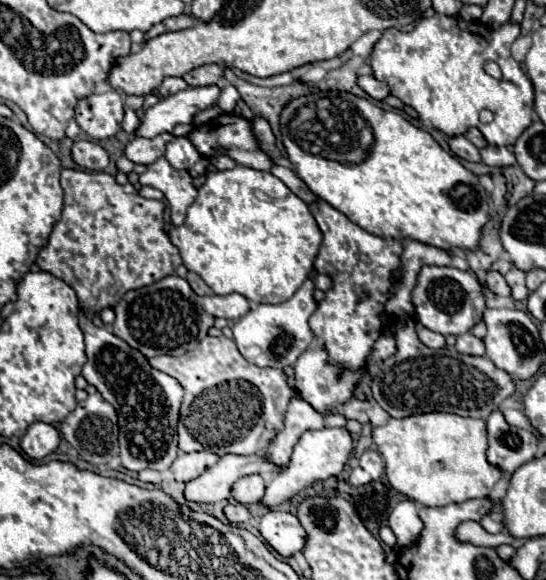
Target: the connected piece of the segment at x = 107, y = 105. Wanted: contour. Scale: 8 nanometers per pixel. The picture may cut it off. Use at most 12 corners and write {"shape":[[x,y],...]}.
{"shape":[[119,92],[79,100],[75,120],[93,140],[121,130]]}

